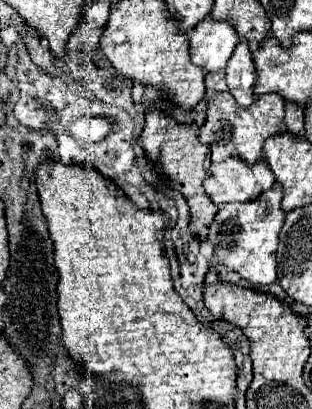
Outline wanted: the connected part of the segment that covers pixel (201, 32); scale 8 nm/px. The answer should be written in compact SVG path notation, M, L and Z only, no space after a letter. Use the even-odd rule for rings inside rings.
M206 19L190 33L190 59L206 73L222 71L238 43L238 35L228 21Z

